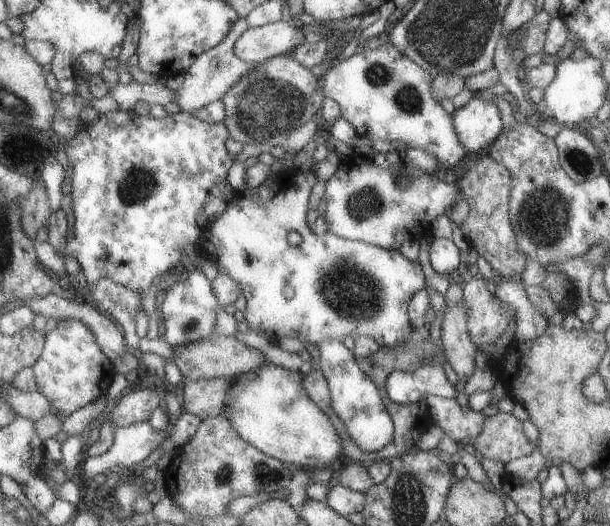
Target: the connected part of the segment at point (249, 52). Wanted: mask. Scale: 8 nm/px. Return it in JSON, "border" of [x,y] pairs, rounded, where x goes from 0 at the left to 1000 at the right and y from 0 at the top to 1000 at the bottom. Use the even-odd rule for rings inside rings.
{"border":[[[454,40],[407,53],[384,89],[387,105],[403,120],[430,120],[449,106],[475,101],[500,80],[498,59],[482,40]]]}

